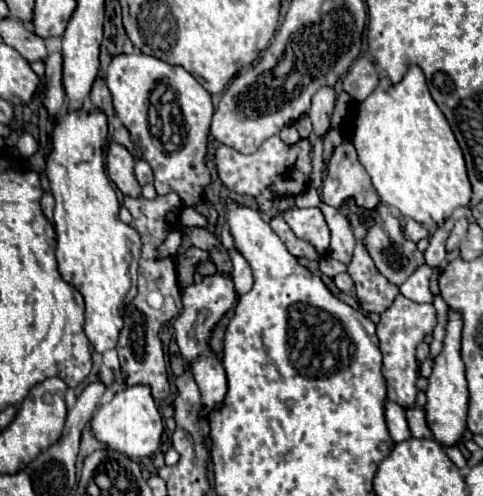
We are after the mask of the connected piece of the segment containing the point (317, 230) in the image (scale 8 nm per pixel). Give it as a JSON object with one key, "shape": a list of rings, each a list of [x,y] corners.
{"shape":[[[293,207],[293,209],[287,209],[283,213],[283,219],[299,239],[313,245],[319,255],[327,255],[329,229],[327,229],[325,219],[323,219],[319,209]]]}

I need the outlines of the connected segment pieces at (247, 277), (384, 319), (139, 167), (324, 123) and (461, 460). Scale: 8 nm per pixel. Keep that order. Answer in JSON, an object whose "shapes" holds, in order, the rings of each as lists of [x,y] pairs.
{"shapes":[[[[229,251],[231,261],[233,261],[233,281],[235,281],[235,289],[239,295],[249,293],[249,289],[253,287],[253,275],[251,275],[251,267],[249,263],[243,259],[243,255],[239,251]]],[[[399,295],[393,301],[393,307],[381,313],[381,321],[377,325],[377,337],[379,337],[379,349],[383,353],[383,377],[387,379],[387,397],[401,407],[409,407],[415,403],[415,381],[419,377],[419,363],[415,359],[415,347],[425,339],[425,335],[431,335],[437,325],[437,311],[433,303],[415,303],[411,299],[405,299]]],[[[139,159],[139,161],[136,161],[134,171],[137,180],[142,187],[147,183],[153,183],[153,171],[151,167],[149,167],[149,163],[147,163],[147,161],[143,161],[143,159]]],[[[321,87],[315,93],[313,105],[309,109],[309,119],[313,123],[313,133],[321,139],[325,139],[325,135],[331,129],[333,109],[335,109],[335,91],[331,87]]],[[[451,445],[451,447],[445,447],[445,453],[449,455],[449,459],[459,467],[459,469],[463,469],[465,467],[465,455],[461,453],[461,449],[457,447],[457,445]]]]}

